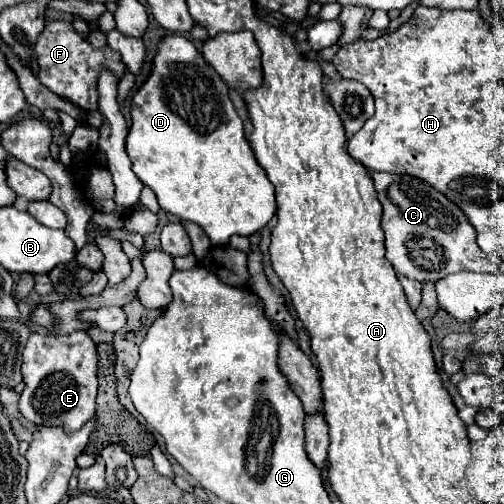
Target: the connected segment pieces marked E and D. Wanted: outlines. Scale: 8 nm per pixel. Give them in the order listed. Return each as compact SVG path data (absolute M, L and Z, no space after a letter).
M75 331L65 337L31 333L23 349L23 381L25 391L19 399L21 415L41 425L63 425L67 431L77 431L95 415L97 397L97 345L87 331Z
M185 35L159 39L153 69L131 97L131 127L125 143L135 175L155 191L159 207L181 221L201 225L213 245L227 245L231 235L249 237L275 215L273 185L251 151L243 121L229 99L229 87Z

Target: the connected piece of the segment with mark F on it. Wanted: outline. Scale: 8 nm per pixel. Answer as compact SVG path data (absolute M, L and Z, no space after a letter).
M53 21L47 23L43 33L39 35L37 43L35 43L35 51L39 57L39 81L49 87L53 93L57 93L59 97L65 97L73 103L77 103L81 109L91 111L97 109L97 77L101 73L101 69L111 69L117 77L123 75L123 61L121 61L121 53L113 51L111 47L103 47L103 49L93 49L87 39L79 37L71 23L61 23L61 21Z

